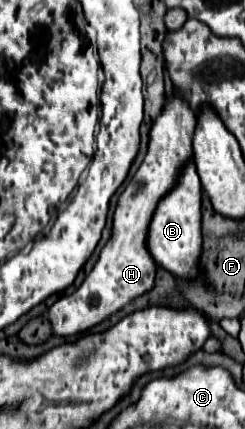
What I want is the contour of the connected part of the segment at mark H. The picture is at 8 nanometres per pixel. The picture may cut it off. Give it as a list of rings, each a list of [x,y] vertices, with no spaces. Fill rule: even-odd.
[[[174,94],[170,102],[164,102],[164,110],[150,130],[148,154],[118,200],[114,212],[114,230],[110,240],[102,248],[98,262],[74,294],[60,298],[50,308],[50,322],[54,334],[72,336],[78,332],[86,332],[88,328],[100,324],[102,320],[122,310],[134,298],[154,288],[156,262],[146,248],[148,224],[162,196],[166,196],[178,184],[178,172],[182,172],[182,168],[192,160],[194,128],[196,116],[190,112],[188,104],[180,100],[178,94]]]

